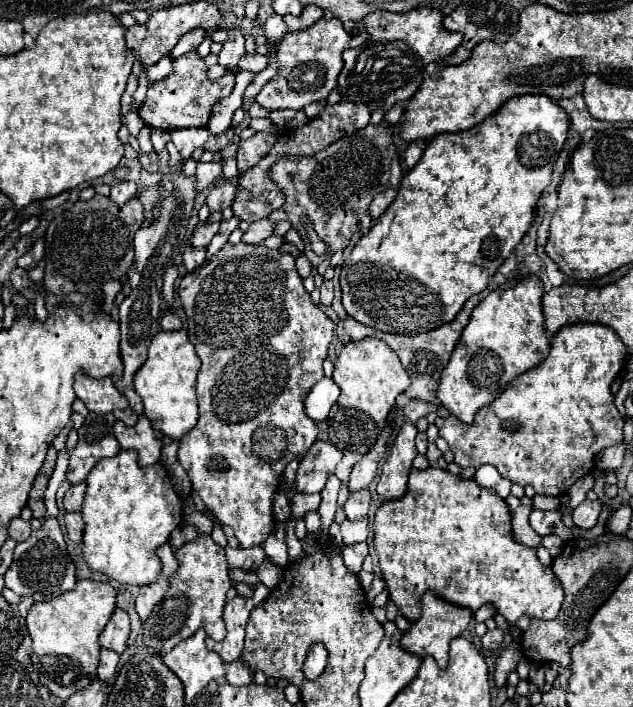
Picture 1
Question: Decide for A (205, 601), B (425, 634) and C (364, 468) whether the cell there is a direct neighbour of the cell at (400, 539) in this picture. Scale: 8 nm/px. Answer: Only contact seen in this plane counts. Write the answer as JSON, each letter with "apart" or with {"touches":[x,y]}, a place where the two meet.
{"A":"apart","B":{"touches":[443,599]},"C":"apart"}

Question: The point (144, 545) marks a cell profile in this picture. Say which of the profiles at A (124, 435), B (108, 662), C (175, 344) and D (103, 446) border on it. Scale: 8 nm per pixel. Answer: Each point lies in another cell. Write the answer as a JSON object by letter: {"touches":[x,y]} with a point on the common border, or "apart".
{"A":{"touches":[137,457]},"B":"apart","C":{"touches":[163,465]},"D":{"touches":[98,461]}}

